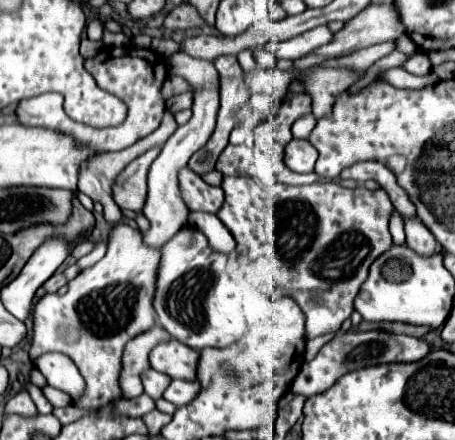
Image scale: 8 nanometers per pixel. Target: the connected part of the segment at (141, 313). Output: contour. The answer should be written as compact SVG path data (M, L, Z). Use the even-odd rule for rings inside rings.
M124 223L110 229L108 241L108 253L104 259L72 279L64 295L48 293L34 307L30 357L38 359L50 351L68 355L86 379L88 399L84 399L84 407L104 407L122 397L120 373L124 347L136 335L146 333L156 325L152 295L160 251L144 247L140 231ZM72 331L76 331L76 335L72 335Z

